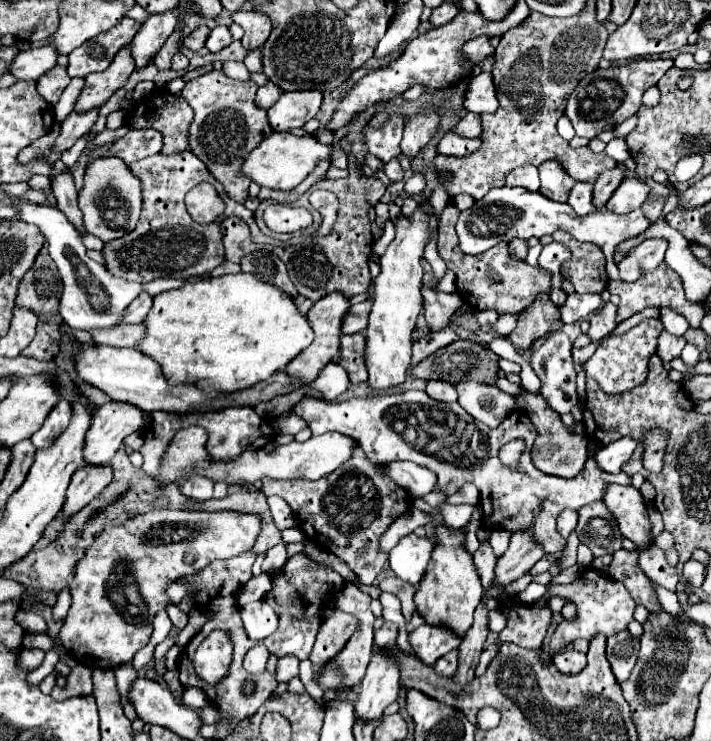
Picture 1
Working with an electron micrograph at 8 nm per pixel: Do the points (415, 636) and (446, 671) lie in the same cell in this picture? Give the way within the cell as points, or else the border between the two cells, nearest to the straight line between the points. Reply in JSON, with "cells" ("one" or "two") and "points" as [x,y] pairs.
{"cells":"two","points":[[433,666],[441,657],[443,657],[443,655],[446,655],[447,653],[450,653],[451,651],[458,649]]}

